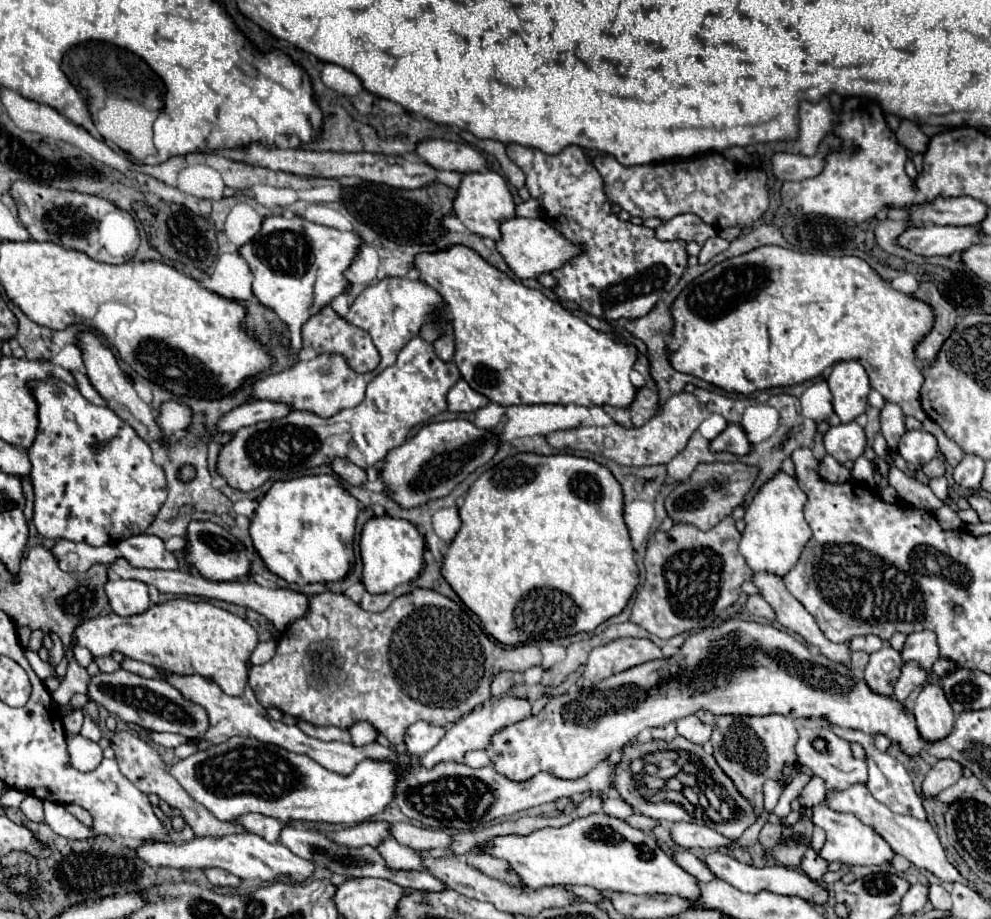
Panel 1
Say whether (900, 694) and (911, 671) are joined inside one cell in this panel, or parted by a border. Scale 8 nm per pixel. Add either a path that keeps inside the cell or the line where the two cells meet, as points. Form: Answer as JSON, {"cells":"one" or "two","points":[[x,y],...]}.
{"cells":"one","points":[[907,683]]}

